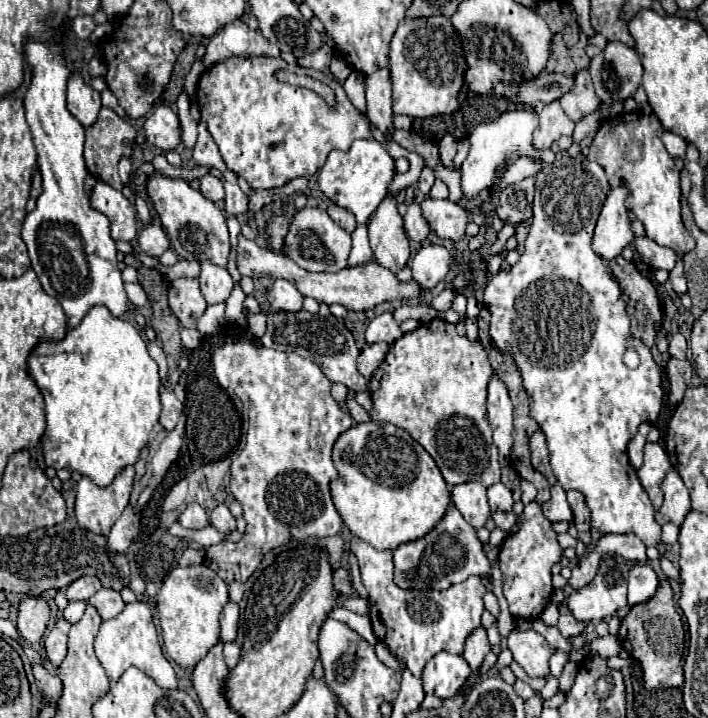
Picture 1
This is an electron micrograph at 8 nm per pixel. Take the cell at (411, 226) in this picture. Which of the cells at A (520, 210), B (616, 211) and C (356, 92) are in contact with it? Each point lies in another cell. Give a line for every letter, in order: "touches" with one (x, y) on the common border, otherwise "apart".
A: apart
B: apart
C: apart

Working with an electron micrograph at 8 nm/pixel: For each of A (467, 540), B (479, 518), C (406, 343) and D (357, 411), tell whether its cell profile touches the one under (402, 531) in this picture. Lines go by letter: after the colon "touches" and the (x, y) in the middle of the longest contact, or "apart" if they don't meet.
A: touches (425, 534)
B: touches (450, 496)
C: touches (418, 444)
D: touches (362, 422)

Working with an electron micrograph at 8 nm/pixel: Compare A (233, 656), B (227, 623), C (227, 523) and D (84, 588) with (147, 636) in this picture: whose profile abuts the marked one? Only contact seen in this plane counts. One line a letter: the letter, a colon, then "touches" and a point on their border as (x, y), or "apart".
A: apart
B: apart
C: apart
D: apart

